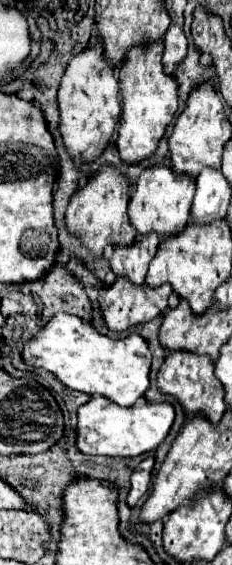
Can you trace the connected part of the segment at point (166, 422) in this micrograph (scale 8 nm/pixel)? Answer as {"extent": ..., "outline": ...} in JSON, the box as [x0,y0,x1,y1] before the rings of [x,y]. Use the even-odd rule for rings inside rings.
{"extent":[77,395,175,457],"outline":[[[93,395],[89,403],[79,407],[77,423],[77,447],[87,455],[107,455],[107,457],[135,457],[155,451],[175,421],[175,407],[167,401],[149,403],[141,401],[133,407],[121,407],[107,397]]]}

